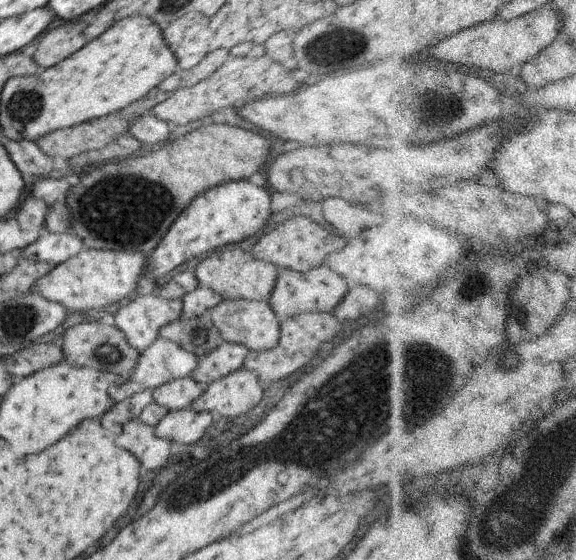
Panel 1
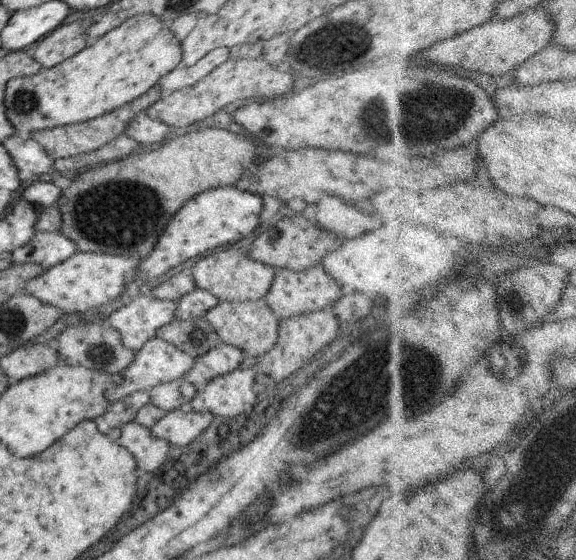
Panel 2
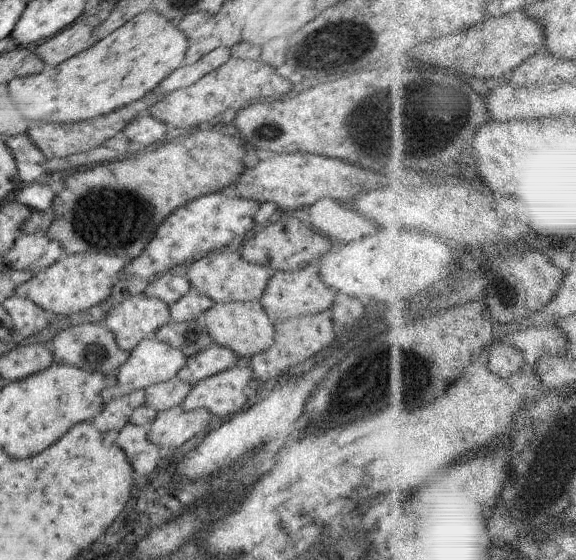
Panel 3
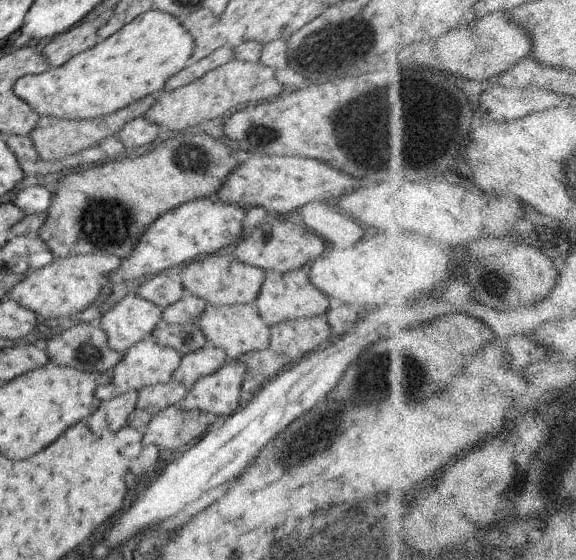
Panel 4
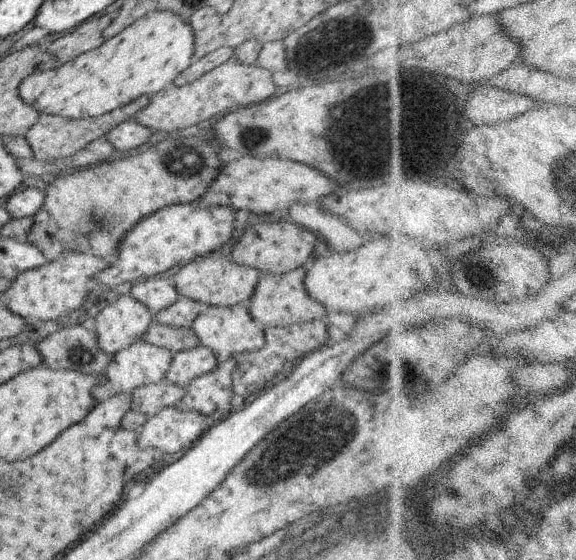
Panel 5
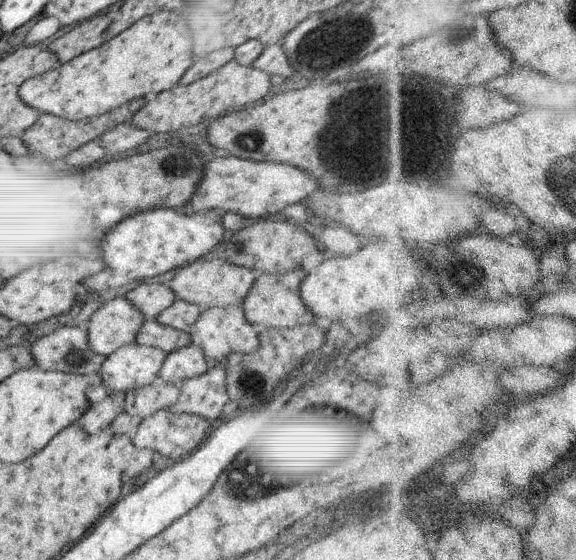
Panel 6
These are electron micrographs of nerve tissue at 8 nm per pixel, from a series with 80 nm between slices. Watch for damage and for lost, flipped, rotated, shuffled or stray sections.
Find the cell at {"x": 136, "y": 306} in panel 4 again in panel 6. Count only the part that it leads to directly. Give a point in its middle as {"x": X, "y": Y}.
{"x": 117, "y": 324}

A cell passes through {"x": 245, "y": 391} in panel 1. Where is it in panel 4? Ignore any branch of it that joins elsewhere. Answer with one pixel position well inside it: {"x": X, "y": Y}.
{"x": 219, "y": 392}

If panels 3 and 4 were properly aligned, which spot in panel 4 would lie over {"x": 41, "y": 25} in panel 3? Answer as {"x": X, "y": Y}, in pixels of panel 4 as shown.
{"x": 41, "y": 25}

